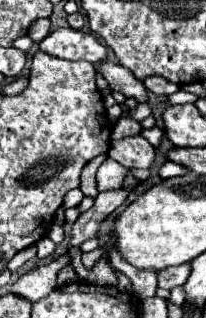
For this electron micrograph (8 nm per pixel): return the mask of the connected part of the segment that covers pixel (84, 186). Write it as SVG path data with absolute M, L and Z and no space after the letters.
M99 155L99 157L91 159L91 161L83 167L83 171L81 171L81 187L79 187L79 189L81 189L85 195L89 195L89 197L95 197L95 195L97 195L95 173L97 173L97 167L105 161L105 157L107 157L107 155Z

